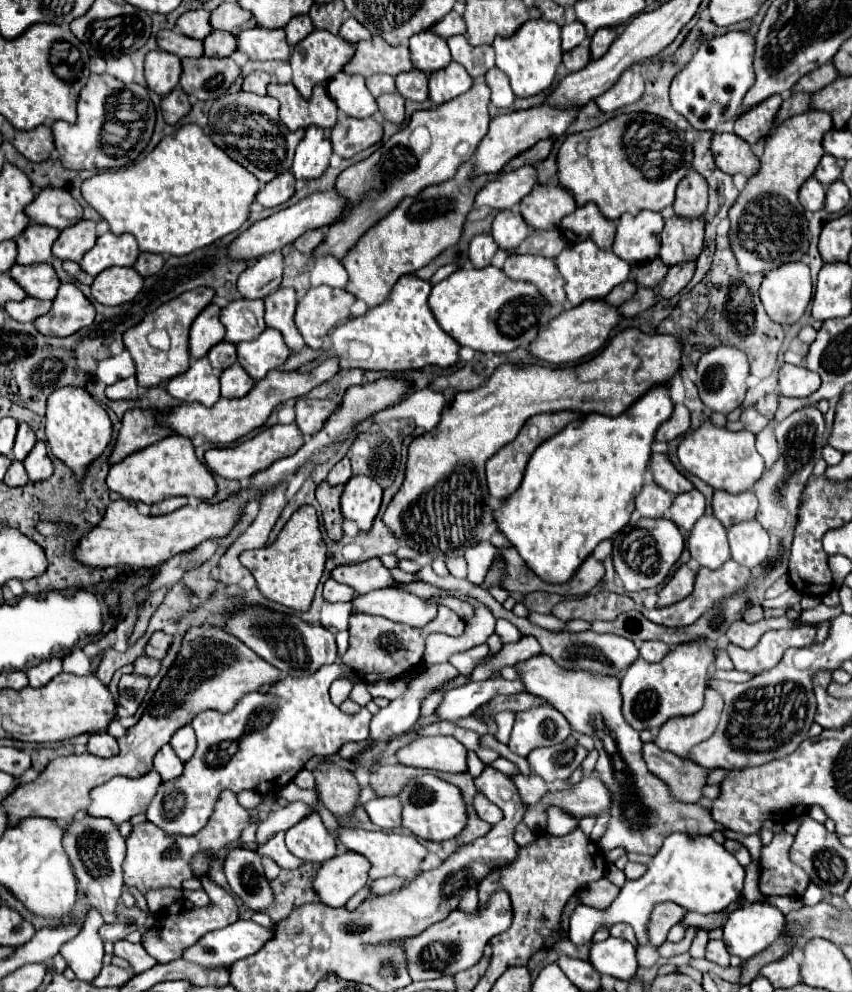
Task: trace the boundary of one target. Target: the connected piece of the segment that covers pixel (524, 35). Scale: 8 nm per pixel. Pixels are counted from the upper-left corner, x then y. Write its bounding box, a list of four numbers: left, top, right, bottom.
[493,20,561,98]

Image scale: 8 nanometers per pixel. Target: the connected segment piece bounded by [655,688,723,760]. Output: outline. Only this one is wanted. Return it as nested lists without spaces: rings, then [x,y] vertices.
[[[713,688],[705,690],[705,704],[703,708],[693,714],[693,716],[685,716],[685,718],[669,718],[669,722],[665,722],[665,726],[661,726],[659,736],[655,738],[655,742],[659,740],[659,748],[669,750],[685,760],[689,760],[689,750],[693,746],[697,746],[701,740],[707,740],[709,736],[713,736],[713,730],[717,728],[717,722],[721,718],[721,710],[723,710],[723,698],[719,692],[715,692]]]

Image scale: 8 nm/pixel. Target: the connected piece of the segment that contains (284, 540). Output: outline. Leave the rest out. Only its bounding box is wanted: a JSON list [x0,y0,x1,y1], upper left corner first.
[239,506,325,610]

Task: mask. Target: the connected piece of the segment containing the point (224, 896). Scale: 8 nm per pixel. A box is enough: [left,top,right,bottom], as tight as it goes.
[141,876,237,962]

